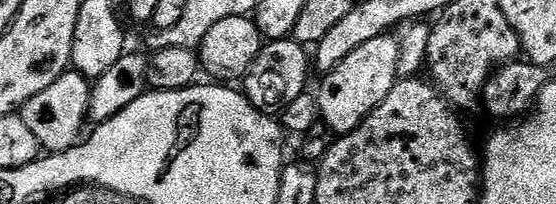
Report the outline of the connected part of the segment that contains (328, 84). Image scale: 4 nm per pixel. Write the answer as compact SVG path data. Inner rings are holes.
M387 34L380 38L372 38L372 42L364 42L340 66L336 66L331 72L325 73L321 77L322 85L316 88L318 97L318 114L323 125L334 131L334 134L345 134L356 130L364 118L388 94L398 83L400 73L398 73L398 44L393 40L393 35Z

